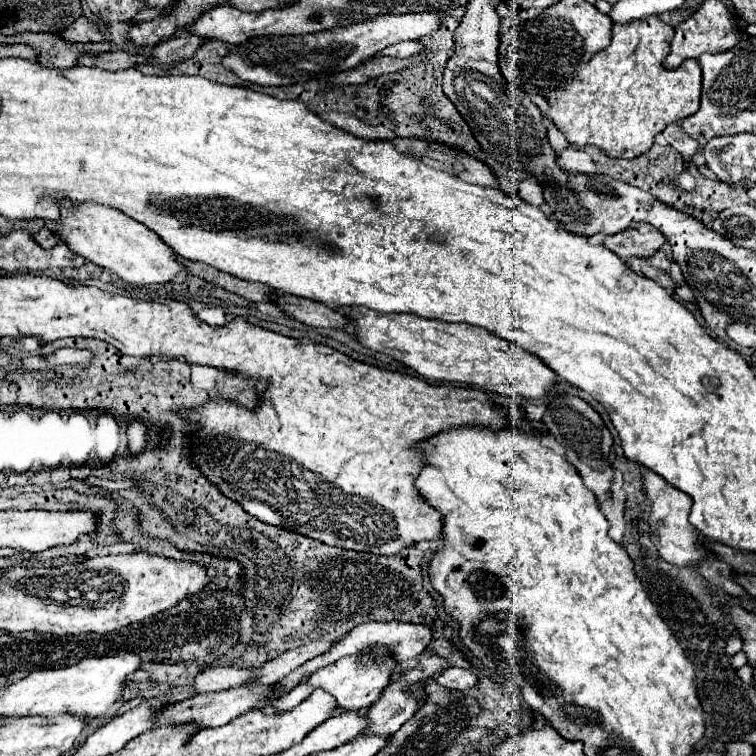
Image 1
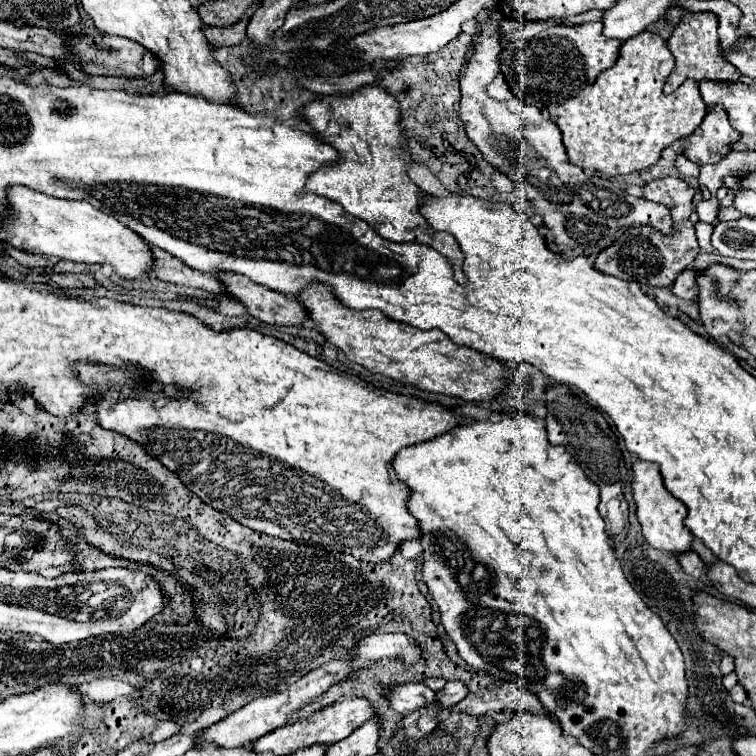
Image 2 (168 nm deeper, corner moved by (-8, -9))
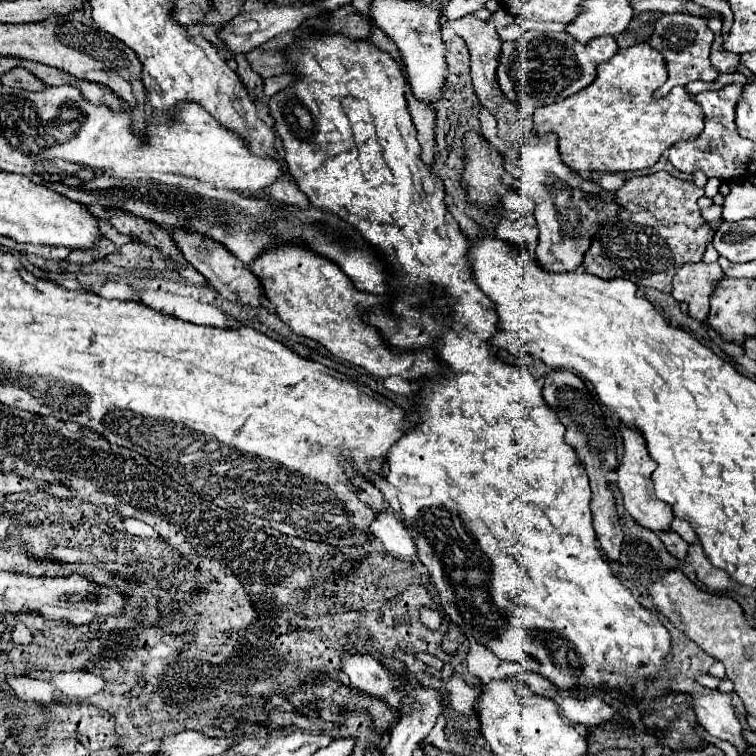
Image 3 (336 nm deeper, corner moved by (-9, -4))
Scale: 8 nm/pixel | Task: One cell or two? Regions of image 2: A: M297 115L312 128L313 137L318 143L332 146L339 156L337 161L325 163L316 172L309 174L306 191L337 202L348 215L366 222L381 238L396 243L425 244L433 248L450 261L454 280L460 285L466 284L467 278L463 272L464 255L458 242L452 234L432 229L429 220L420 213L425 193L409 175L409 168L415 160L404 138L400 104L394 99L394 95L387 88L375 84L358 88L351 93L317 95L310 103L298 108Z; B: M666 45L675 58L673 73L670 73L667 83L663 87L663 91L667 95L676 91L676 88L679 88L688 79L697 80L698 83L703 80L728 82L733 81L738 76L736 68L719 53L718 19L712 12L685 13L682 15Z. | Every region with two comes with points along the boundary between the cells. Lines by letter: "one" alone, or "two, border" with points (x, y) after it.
A: one
B: one

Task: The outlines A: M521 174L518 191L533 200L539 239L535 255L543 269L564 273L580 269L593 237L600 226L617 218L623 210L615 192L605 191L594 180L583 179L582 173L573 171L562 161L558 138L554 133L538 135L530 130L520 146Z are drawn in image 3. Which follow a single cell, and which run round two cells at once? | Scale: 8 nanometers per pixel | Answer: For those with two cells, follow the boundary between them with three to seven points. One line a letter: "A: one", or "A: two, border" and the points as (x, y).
A: one

